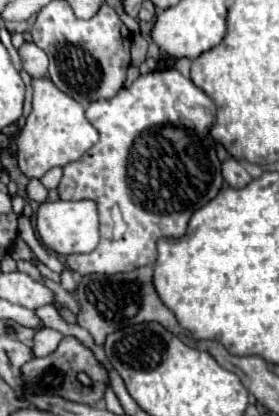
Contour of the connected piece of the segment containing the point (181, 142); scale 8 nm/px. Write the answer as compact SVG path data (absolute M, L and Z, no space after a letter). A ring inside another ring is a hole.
M176 68L154 70L140 76L130 88L122 88L114 98L98 100L88 106L86 118L100 132L100 140L84 152L80 160L64 166L58 192L62 200L96 198L100 212L100 244L88 254L70 254L66 258L70 270L78 274L118 274L152 266L156 262L156 240L162 236L182 236L192 212L208 204L222 188L224 180L214 138L200 134L194 122L174 108L176 98L182 98L182 86L190 86L190 80Z

